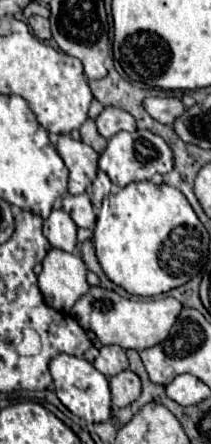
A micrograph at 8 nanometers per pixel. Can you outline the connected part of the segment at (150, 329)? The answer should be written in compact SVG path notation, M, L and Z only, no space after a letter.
M91 287L89 293L75 303L75 307L71 309L71 315L79 321L83 329L91 329L99 337L101 345L119 345L123 349L141 351L157 345L157 341L165 341L181 309L183 305L175 297L163 297L153 301L133 301L117 295L115 291L109 291L103 287Z

